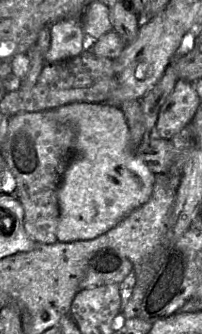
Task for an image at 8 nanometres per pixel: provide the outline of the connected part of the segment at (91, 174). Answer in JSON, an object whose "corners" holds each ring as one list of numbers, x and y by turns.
{"corners":[[75,103,55,109,56,118,60,121,67,121,72,125,75,131,75,143,74,154,70,160,68,167,62,177,59,189,58,189,58,202,60,209,59,223,57,227,57,240,59,242,73,242,78,240,90,240,94,239,118,225,127,215,133,212,135,209,146,203,152,193,155,185,155,175,147,168,137,154,137,146,132,142,132,135,127,125,123,112,119,107,110,106,103,103]]}

